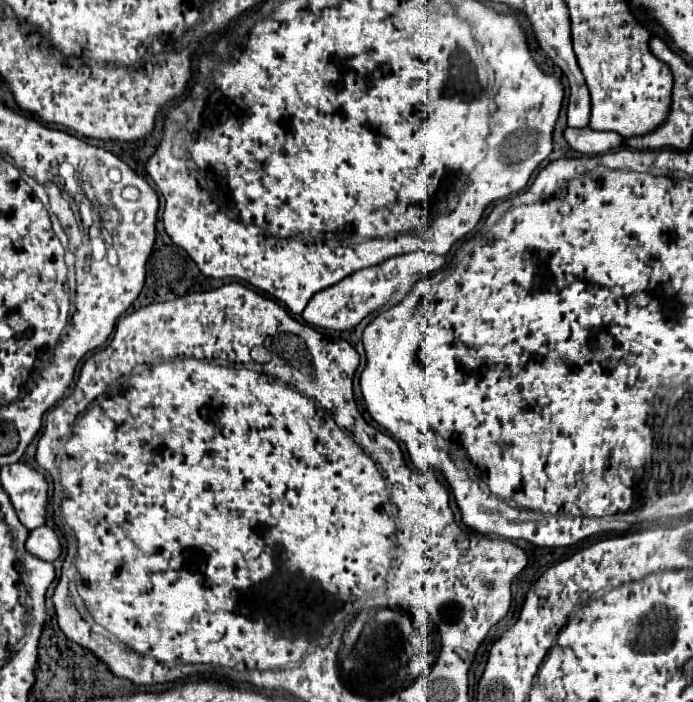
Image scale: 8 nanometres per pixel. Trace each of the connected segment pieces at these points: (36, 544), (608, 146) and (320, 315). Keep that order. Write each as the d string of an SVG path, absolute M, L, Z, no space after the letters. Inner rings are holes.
M38 527L34 531L30 531L30 537L26 541L26 549L36 555L38 559L42 561L56 561L60 551L62 551L62 545L60 545L60 539L58 535L50 529L50 527Z
M568 127L564 137L574 151L584 153L584 155L602 155L602 153L620 149L626 143L626 137L622 137L618 133L594 131L590 127L584 127L584 129L570 129Z
M414 251L414 253L392 257L392 259L384 261L382 265L352 273L350 277L342 279L338 285L334 285L330 289L324 289L322 293L316 293L310 299L310 303L306 305L306 309L302 313L302 319L312 327L322 327L322 329L330 329L330 331L354 329L366 315L384 307L390 301L390 297L394 295L394 291L398 291L398 287L404 281L414 281L416 283L418 279L430 277L432 273L440 271L444 263L446 263L444 257L428 253L428 251Z

